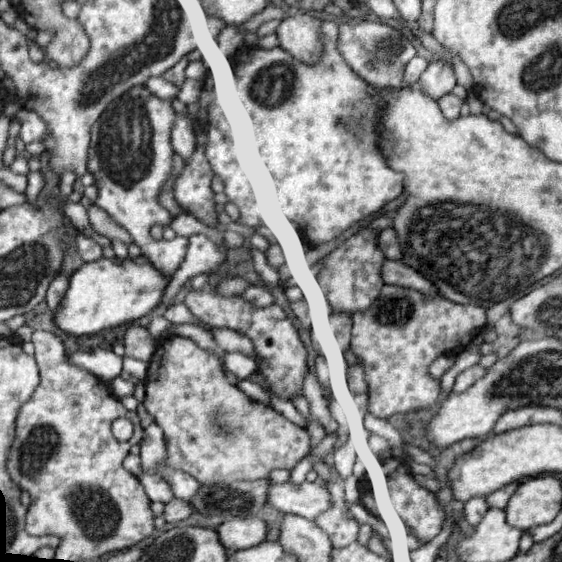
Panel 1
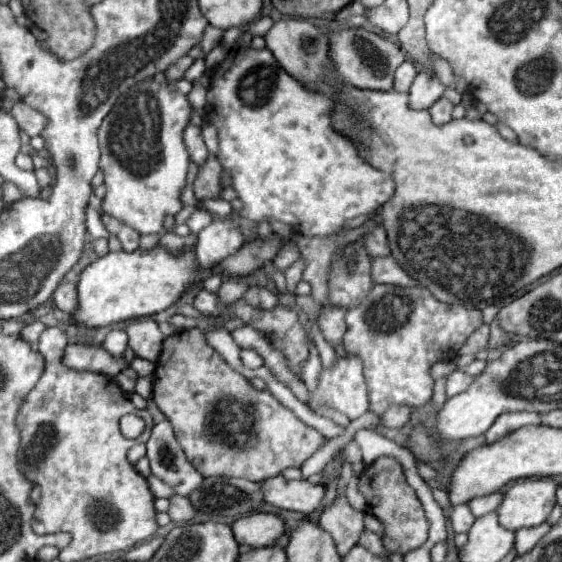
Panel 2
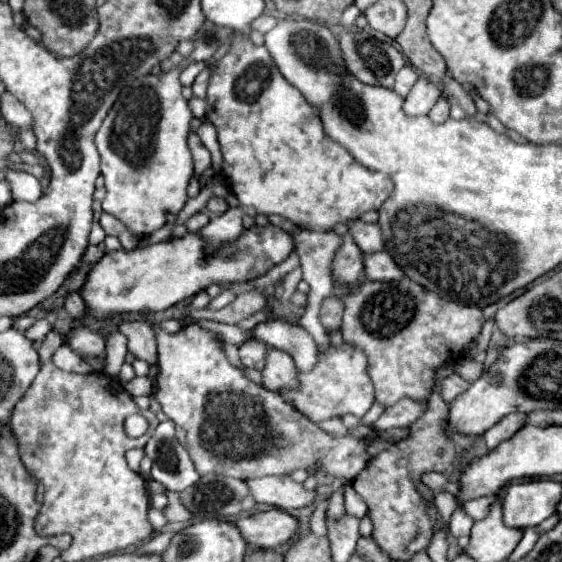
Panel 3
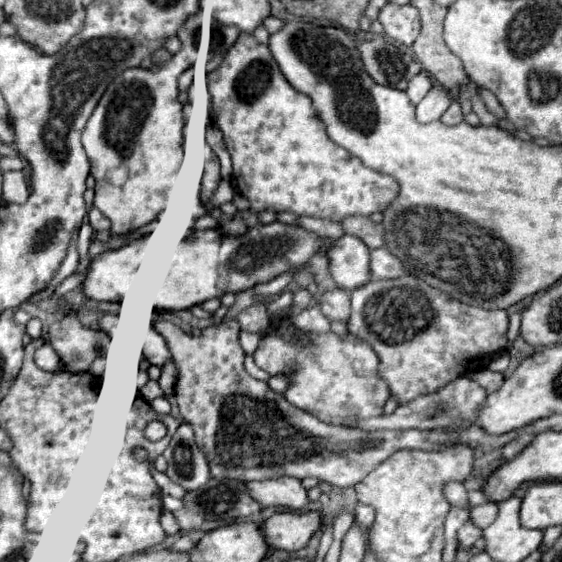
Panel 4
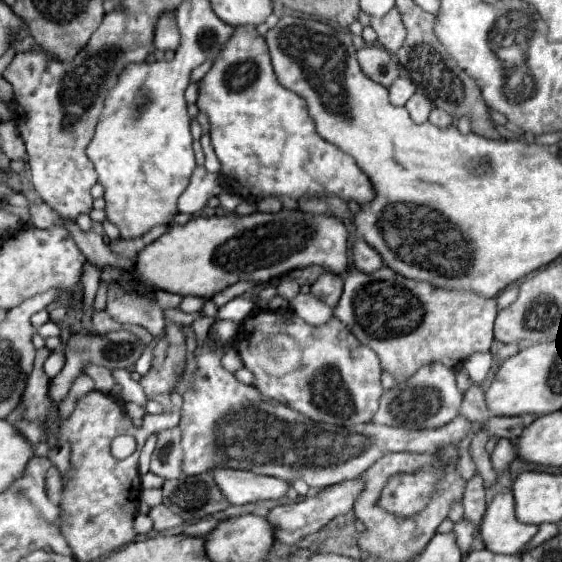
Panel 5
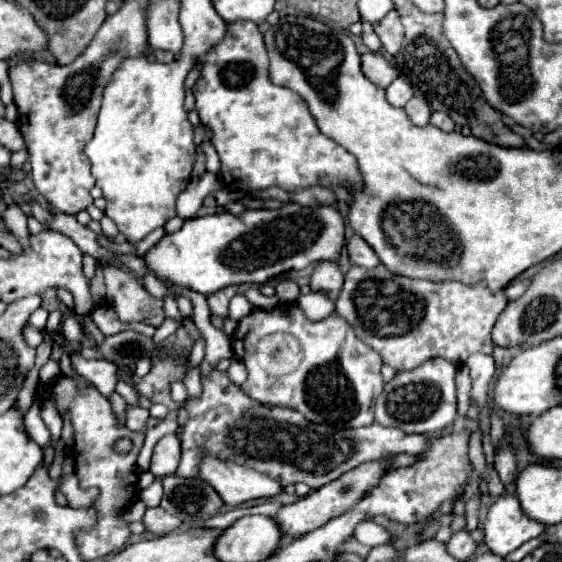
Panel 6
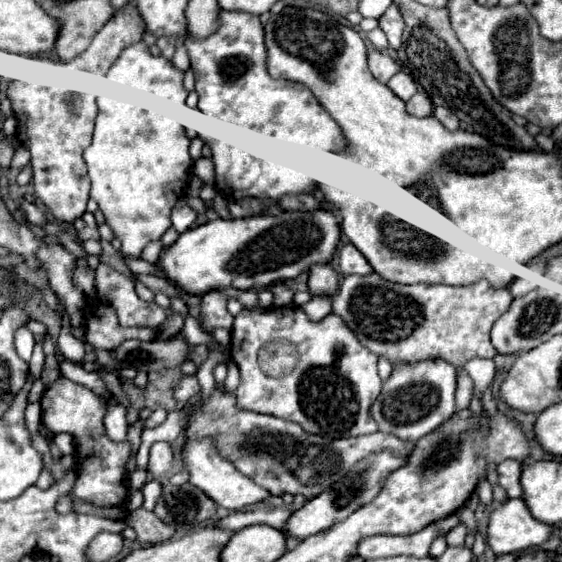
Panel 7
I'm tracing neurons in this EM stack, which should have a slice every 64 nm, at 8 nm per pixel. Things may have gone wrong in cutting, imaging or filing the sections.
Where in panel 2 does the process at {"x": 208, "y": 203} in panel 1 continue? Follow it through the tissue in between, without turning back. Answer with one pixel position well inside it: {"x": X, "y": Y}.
{"x": 207, "y": 186}

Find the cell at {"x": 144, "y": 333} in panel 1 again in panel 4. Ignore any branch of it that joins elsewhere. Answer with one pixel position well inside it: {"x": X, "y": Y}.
{"x": 157, "y": 352}

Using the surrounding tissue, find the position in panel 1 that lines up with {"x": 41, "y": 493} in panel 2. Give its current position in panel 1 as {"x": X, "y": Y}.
{"x": 36, "y": 495}

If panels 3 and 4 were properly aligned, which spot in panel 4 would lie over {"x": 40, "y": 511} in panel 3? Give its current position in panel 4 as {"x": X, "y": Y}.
{"x": 23, "y": 507}

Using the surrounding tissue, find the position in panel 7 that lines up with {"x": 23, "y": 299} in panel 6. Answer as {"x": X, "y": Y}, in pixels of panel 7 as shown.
{"x": 18, "y": 311}

